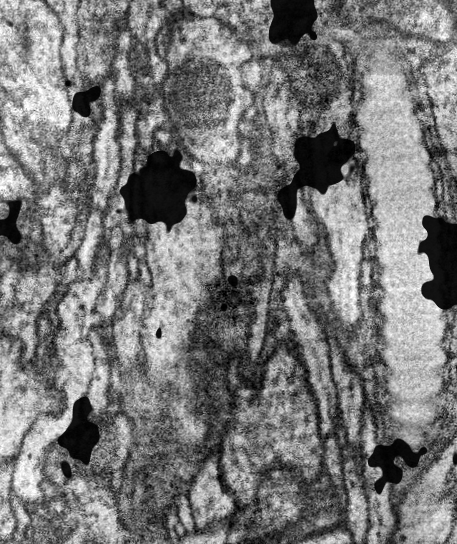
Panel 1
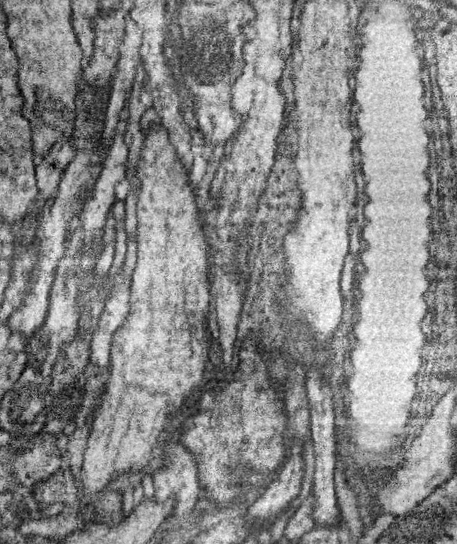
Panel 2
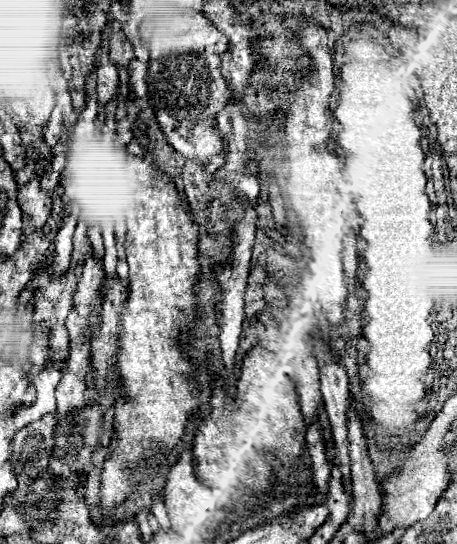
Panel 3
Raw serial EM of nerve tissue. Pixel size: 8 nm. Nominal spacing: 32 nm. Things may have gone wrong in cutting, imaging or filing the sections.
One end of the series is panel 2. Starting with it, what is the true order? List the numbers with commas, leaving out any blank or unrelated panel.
2, 3, 1

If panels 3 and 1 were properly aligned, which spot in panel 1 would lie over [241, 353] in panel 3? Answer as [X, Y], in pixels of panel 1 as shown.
[265, 362]

